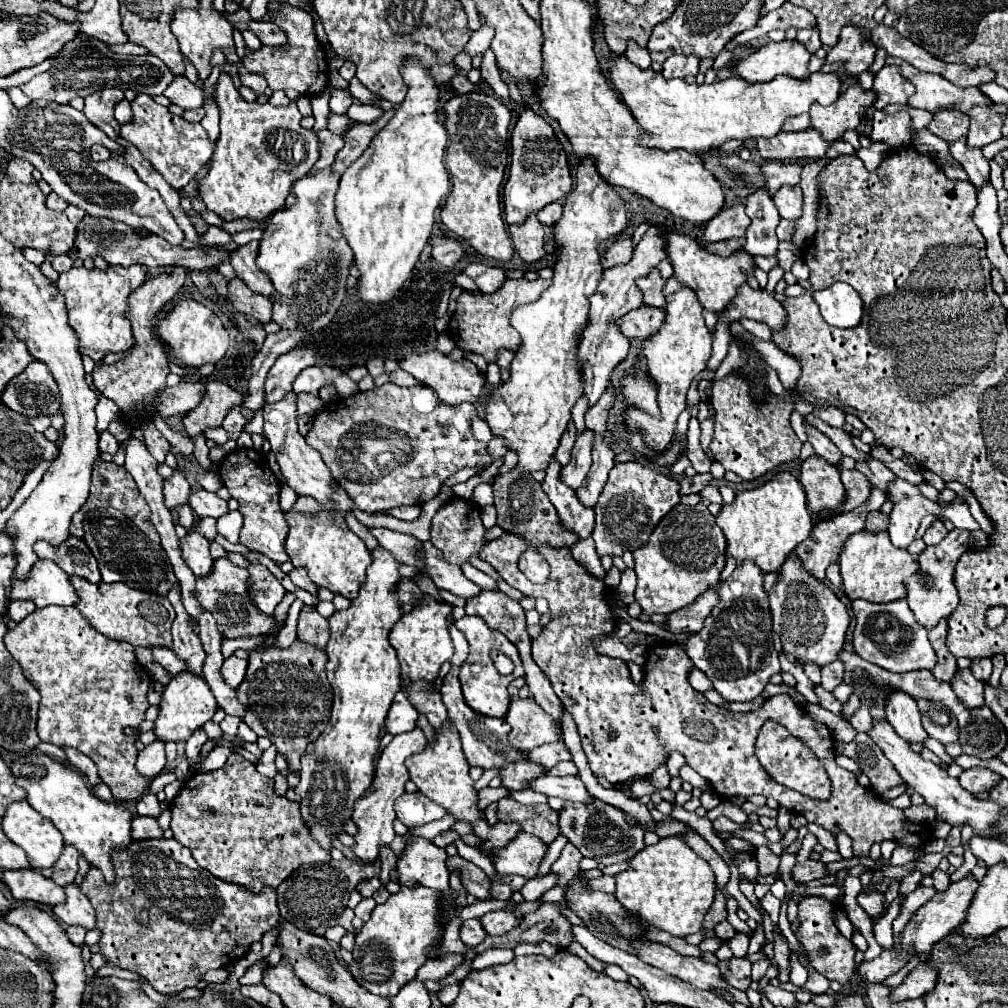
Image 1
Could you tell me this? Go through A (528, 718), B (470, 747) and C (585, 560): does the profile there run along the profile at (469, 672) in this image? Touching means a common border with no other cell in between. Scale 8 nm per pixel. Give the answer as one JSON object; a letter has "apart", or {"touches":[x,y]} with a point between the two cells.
{"A":{"touches":[507,709]},"B":{"touches":[462,692]},"C":"apart"}

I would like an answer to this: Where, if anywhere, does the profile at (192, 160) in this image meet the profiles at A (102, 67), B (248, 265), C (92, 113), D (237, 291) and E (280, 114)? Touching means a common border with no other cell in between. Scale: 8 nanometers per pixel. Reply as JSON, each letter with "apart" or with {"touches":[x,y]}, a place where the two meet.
{"A":{"touches":[146,93]},"B":"apart","C":{"touches":[118,133]},"D":"apart","E":{"touches":[212,152]}}

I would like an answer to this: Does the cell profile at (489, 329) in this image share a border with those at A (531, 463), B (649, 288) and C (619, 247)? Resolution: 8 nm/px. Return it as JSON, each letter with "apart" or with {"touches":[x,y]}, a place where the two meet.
{"A":{"touches":[523,305]},"B":"apart","C":"apart"}

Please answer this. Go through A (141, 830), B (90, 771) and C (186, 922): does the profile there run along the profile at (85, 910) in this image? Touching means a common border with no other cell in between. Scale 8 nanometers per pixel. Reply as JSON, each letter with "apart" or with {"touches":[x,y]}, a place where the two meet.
{"A":"apart","B":"apart","C":{"touches":[90,904]}}

